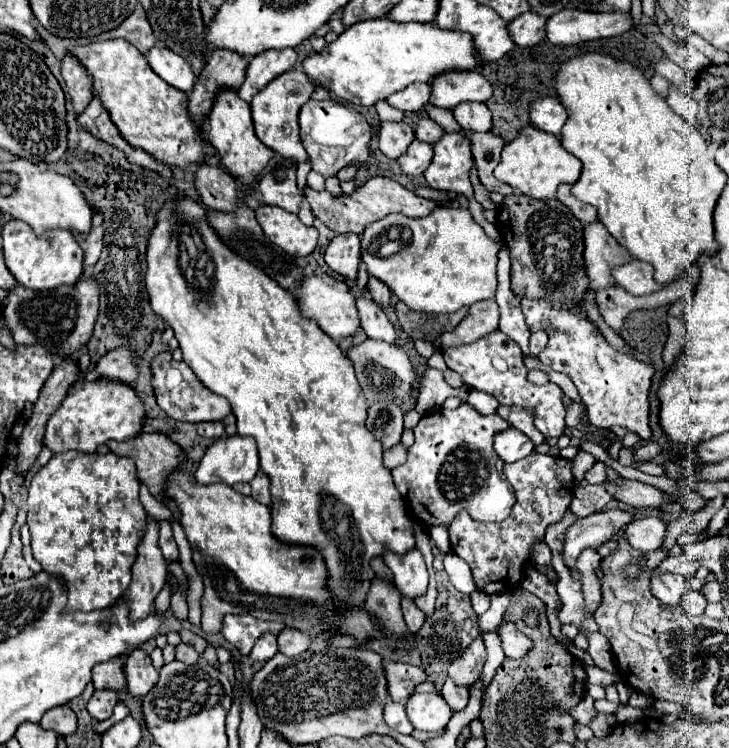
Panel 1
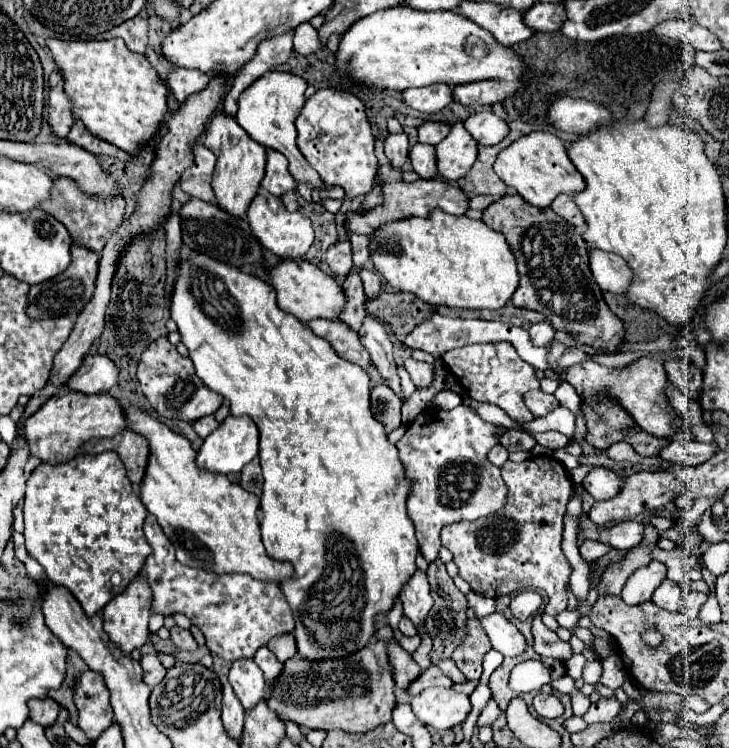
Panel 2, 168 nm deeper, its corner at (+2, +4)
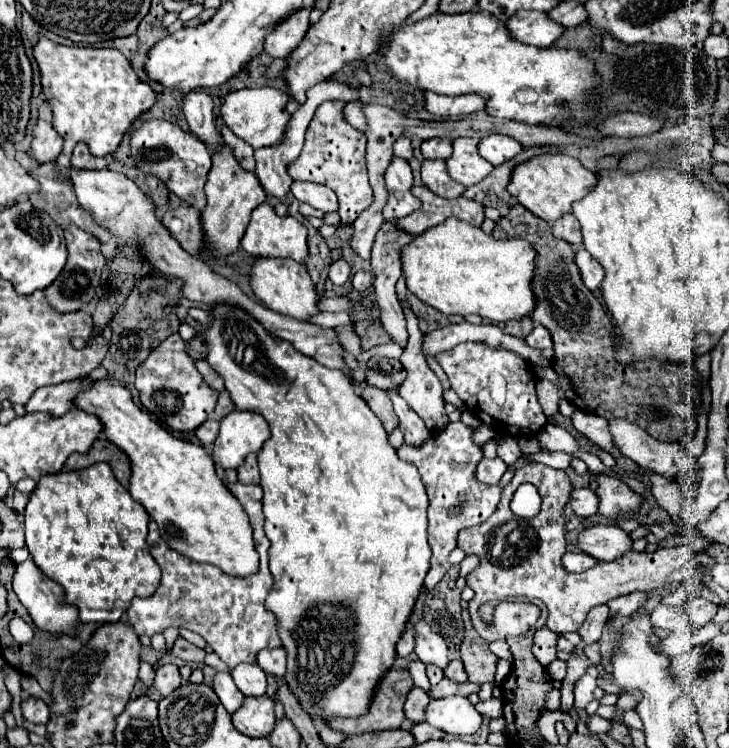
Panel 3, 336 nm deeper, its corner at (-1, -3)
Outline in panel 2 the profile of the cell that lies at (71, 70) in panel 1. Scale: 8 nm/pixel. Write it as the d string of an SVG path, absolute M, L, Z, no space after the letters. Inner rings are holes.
M53 70L49 76L47 92L47 122L57 138L65 138L73 124L73 114L69 112L69 100L65 100L61 74L57 70Z

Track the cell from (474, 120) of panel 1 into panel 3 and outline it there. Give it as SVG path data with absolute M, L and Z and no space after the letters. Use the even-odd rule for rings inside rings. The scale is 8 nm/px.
M492 133L492 135L486 135L480 139L478 151L492 165L500 165L500 163L512 159L514 155L518 155L522 151L522 145L508 135Z

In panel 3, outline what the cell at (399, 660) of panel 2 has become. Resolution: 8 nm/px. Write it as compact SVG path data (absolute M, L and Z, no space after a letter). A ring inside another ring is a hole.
M412 687L412 691L406 697L406 705L404 705L404 713L406 713L406 721L408 723L420 723L424 721L424 707L428 705L428 695L424 691L420 691L418 687Z

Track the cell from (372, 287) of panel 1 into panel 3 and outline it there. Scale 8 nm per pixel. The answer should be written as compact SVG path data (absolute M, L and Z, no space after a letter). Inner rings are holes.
M356 271L352 277L352 285L358 293L366 293L372 289L372 275L366 271Z

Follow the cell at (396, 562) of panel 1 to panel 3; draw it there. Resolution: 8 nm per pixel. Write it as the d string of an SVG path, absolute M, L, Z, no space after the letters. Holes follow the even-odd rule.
M420 619L414 629L416 629L416 649L414 649L414 653L418 655L418 659L424 661L424 663L434 663L440 669L444 669L448 665L448 657L446 657L448 647L446 647L444 639L438 633L434 633L424 623L424 619Z

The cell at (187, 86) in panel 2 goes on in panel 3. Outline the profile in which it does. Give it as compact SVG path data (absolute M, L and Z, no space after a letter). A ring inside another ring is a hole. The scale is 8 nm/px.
M196 89L196 91L188 91L184 95L182 103L184 103L184 117L190 125L190 131L200 141L206 141L210 145L210 153L218 151L218 147L222 143L220 143L220 133L214 127L214 113L212 113L214 101L212 101L212 97L206 91Z

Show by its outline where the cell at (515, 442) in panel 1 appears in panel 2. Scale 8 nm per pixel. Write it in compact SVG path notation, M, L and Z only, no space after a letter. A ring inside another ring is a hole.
M495 444L493 448L491 448L491 452L487 454L487 458L489 458L489 462L491 464L495 464L495 466L503 466L505 462L507 462L507 450L501 446L501 444Z

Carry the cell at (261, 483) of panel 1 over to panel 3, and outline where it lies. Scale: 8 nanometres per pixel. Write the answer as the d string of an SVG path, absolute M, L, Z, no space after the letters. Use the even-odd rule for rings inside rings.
M248 455L244 465L238 467L238 481L246 483L246 485L260 485L260 473L258 473L256 455Z

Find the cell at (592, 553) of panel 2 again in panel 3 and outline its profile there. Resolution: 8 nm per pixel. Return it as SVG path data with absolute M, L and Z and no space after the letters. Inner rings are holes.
M566 553L562 557L562 563L568 571L582 573L582 571L592 569L598 563L598 559L592 559L592 555L584 555L584 553Z

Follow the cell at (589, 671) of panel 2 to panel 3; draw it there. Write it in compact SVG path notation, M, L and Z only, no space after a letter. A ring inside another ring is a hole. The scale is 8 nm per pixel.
M584 675L580 677L580 681L576 683L576 689L574 689L574 707L580 707L584 709L592 699L594 699L594 689L596 689L596 679L590 677L590 675Z

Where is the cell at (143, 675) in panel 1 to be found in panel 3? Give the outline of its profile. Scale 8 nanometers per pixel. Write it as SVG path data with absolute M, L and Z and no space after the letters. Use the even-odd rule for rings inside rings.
M160 665L156 667L156 675L154 675L154 687L160 691L160 695L170 695L174 689L178 689L182 685L180 673L176 665Z

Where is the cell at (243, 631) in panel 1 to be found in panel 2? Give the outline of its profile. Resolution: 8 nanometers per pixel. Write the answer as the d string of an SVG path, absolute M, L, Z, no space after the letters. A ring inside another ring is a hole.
M147 516L145 518L145 538L153 548L153 554L149 556L149 560L145 562L145 566L141 568L139 576L147 578L151 592L153 592L153 602L151 602L151 612L155 614L185 614L207 638L207 648L211 650L211 654L217 654L223 660L239 660L239 658L253 658L255 652L265 646L271 638L279 636L279 634L289 634L293 632L293 614L289 612L289 604L285 600L285 596L281 596L281 590L277 584L273 582L261 582L261 580L253 580L247 574L211 574L199 568L189 568L183 566L175 560L175 552L173 552L173 544L169 544L169 540L165 538L165 534L161 532L161 526L157 524L155 516Z

